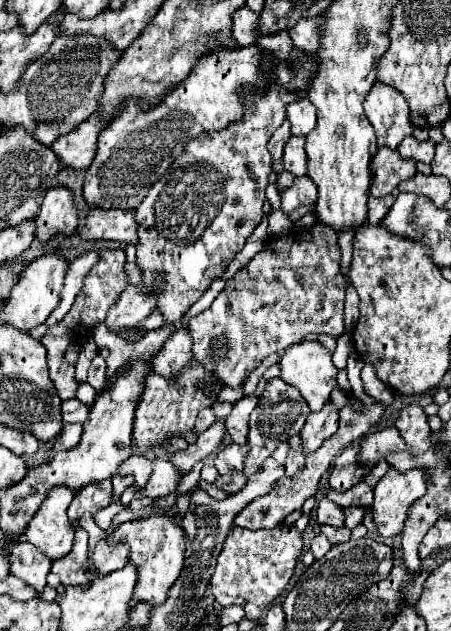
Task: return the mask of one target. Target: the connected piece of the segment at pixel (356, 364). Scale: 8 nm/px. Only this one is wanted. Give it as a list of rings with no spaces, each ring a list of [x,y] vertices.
[[[350,355],[346,366],[347,377],[350,385],[352,386],[354,396],[362,400],[362,404],[376,404],[378,400],[370,398],[370,396],[365,393],[363,383],[360,378],[360,373],[364,364],[364,362],[359,361],[357,356]]]

